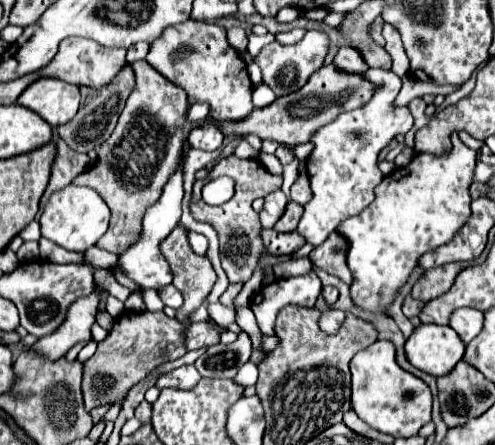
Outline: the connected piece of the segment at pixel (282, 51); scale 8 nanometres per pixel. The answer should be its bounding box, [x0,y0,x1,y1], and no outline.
[254,30,328,98]

